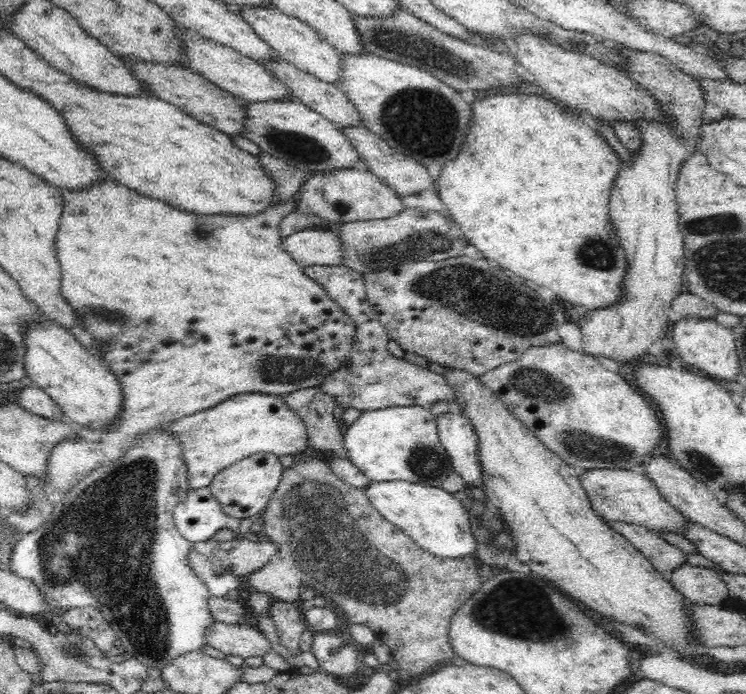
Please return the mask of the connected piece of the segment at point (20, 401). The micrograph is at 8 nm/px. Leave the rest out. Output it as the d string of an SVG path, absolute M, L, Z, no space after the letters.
M29 385L18 390L16 402L22 408L28 409L32 414L48 417L54 421L60 421L64 416L61 408L57 406L56 401L48 396L44 389L35 385Z

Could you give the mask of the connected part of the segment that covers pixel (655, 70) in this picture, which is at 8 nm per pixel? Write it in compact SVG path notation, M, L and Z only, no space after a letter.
M596 35L593 37L619 50L625 58L621 71L658 101L662 111L676 119L674 124L658 120L640 120L633 124L640 133L642 148L619 170L608 203L610 221L620 238L628 266L621 284L623 297L606 308L584 311L584 318L576 320L582 331L582 353L613 358L624 364L646 354L651 344L666 336L670 320L665 317L665 310L677 294L685 291L685 242L679 228L676 183L681 165L688 156L695 154L696 131L704 124L706 101L704 89L695 79L666 57L635 51Z

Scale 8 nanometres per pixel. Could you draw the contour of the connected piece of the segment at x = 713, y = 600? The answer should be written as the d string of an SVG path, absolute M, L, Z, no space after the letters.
M688 562L681 566L672 572L668 580L689 603L718 606L729 598L728 587L716 571L692 566Z

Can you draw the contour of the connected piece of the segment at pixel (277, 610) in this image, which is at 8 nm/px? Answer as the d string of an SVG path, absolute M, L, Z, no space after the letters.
M273 602L271 617L278 632L279 642L290 650L292 655L301 653L298 648L307 624L298 603Z

